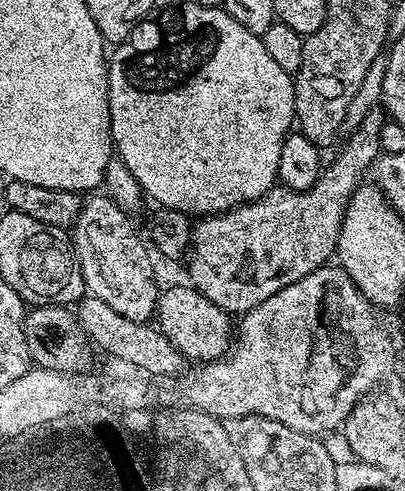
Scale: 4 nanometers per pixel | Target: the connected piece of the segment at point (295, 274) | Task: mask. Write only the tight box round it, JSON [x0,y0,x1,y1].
[185,106,385,314]

